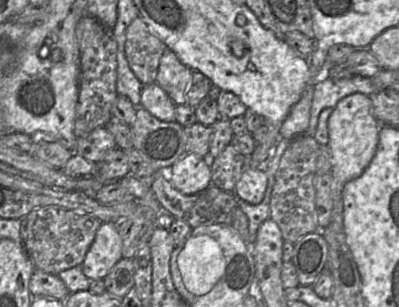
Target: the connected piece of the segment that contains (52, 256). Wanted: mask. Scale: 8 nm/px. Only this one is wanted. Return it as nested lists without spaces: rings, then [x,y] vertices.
[[[41,206],[21,219],[23,246],[35,269],[58,275],[61,271],[81,265],[102,222],[87,212],[76,212],[59,206]]]

